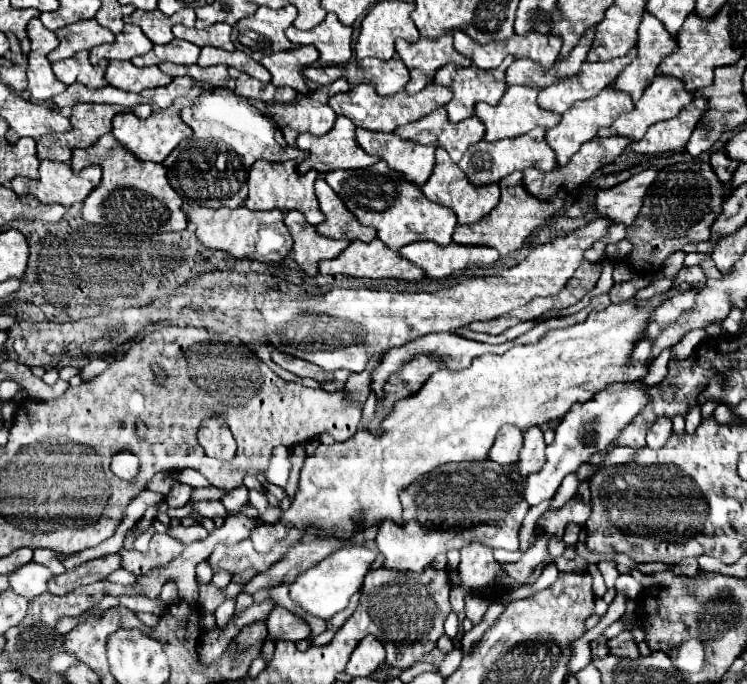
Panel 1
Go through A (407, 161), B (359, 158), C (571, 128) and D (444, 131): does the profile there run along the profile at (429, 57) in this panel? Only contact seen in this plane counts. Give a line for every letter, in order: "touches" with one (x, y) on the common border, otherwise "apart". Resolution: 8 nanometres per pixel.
A: apart
B: apart
C: apart
D: apart

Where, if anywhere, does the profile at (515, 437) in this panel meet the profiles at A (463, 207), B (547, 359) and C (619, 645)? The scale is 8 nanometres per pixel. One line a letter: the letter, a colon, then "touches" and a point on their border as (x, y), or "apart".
A: apart
B: touches (497, 436)
C: apart

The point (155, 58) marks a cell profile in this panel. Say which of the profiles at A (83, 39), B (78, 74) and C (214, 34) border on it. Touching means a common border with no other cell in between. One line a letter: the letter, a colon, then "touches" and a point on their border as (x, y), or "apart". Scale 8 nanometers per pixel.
A: apart
B: apart
C: touches (188, 41)

